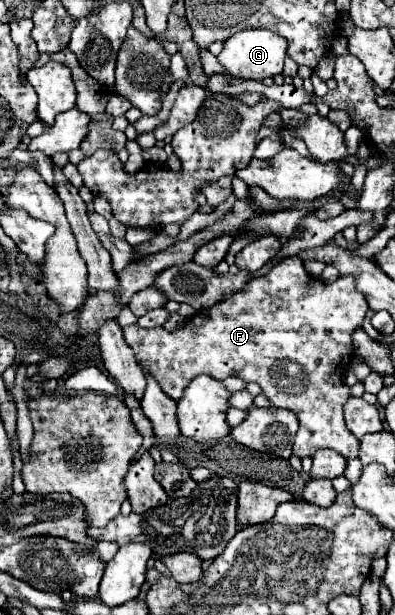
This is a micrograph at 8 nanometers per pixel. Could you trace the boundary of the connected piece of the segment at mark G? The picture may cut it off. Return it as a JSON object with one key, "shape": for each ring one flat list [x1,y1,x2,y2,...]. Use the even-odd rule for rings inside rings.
{"shape":[[247,29,247,31,239,31,233,37,229,37,225,41,225,49,219,53,217,59,227,69,227,73,233,77,263,81,283,71,285,49,287,49,287,41,279,37,277,33,267,31,267,29]]}

